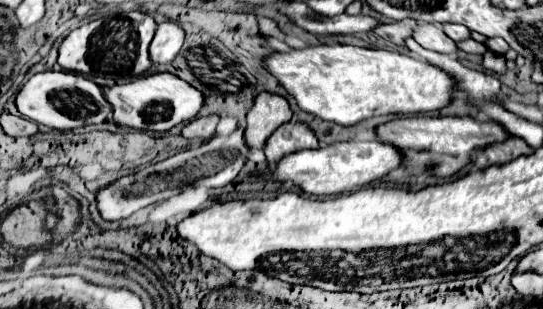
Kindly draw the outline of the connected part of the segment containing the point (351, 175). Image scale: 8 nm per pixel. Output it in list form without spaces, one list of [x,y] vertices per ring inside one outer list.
[[[343,141],[343,143],[319,147],[315,151],[305,149],[287,155],[283,157],[283,161],[277,163],[277,169],[275,173],[271,173],[271,177],[279,181],[293,181],[297,187],[301,187],[305,193],[311,195],[337,197],[341,193],[351,193],[373,181],[383,179],[393,169],[401,167],[403,161],[405,155],[395,145],[387,145],[383,141]]]

